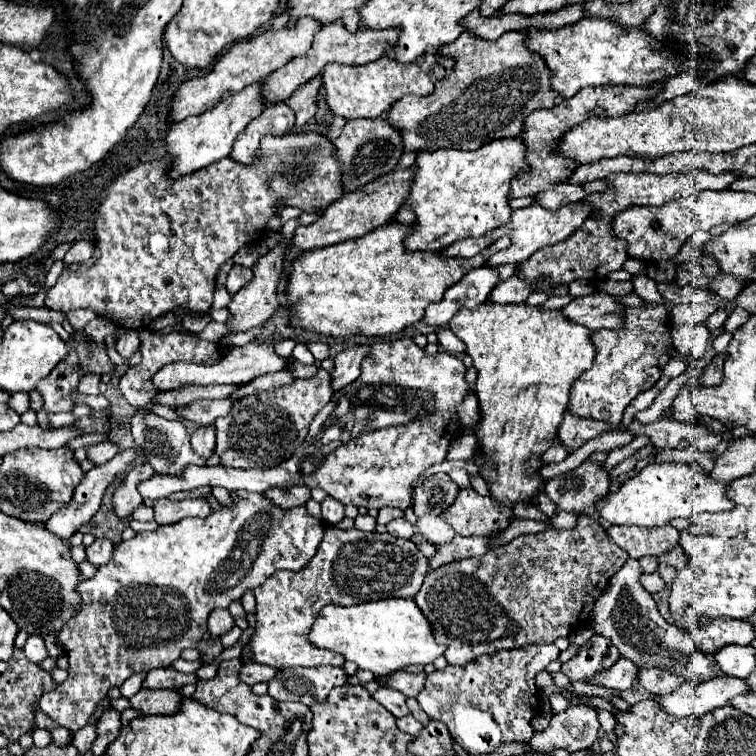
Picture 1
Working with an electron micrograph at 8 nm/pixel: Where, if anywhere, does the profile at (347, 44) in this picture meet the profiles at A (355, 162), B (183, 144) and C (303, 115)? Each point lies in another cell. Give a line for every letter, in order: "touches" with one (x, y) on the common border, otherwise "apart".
A: apart
B: touches (263, 94)
C: touches (301, 84)

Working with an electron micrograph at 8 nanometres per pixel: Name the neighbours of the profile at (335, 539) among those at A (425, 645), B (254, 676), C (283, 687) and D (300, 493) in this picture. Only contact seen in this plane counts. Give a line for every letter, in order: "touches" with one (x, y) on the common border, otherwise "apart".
A: touches (345, 606)
B: touches (265, 665)
C: touches (310, 666)
D: apart

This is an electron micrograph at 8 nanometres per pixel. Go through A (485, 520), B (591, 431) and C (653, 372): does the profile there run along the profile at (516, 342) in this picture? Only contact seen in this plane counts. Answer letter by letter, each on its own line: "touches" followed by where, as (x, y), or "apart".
A: touches (498, 501)
B: touches (561, 422)
C: touches (585, 370)

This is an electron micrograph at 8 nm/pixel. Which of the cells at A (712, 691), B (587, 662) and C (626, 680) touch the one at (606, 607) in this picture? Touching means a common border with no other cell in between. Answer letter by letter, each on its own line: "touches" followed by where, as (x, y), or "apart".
A: touches (712, 677)
B: touches (611, 641)
C: touches (631, 660)

